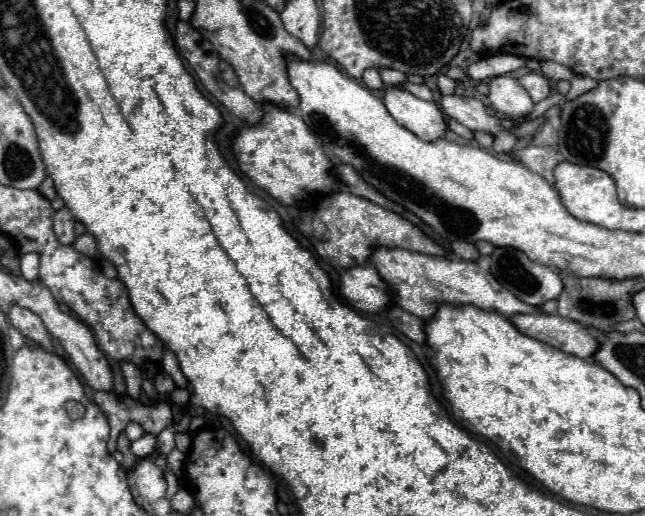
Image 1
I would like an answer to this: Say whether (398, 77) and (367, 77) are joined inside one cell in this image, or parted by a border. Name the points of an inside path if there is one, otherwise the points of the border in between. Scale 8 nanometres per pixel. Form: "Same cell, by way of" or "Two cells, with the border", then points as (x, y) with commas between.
Two cells, with the border (378, 69), (378, 72), (380, 73), (381, 79), (383, 80), (385, 86)

